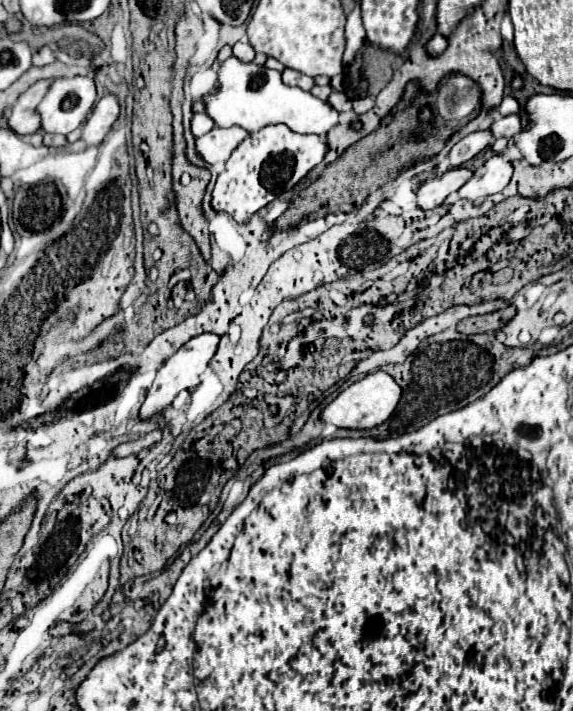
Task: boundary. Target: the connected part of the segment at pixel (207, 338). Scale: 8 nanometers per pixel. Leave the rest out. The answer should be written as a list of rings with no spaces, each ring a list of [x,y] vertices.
[[[202,333],[198,337],[192,337],[186,345],[182,345],[168,361],[164,361],[164,365],[158,369],[158,375],[146,395],[146,401],[142,403],[142,409],[140,409],[140,417],[142,419],[150,419],[152,415],[164,411],[172,401],[174,397],[182,391],[182,389],[190,389],[190,387],[196,387],[202,379],[202,373],[208,369],[212,357],[216,355],[216,349],[218,349],[218,343],[220,343],[220,337],[214,335],[214,333]]]

